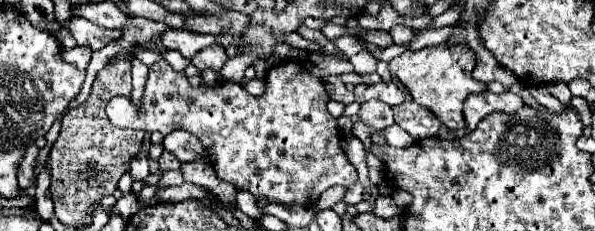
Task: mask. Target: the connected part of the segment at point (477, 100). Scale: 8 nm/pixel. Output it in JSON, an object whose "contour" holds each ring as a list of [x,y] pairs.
{"contour":[[[483,92],[483,94],[471,94],[465,104],[463,104],[463,116],[465,116],[465,128],[471,132],[477,128],[477,124],[493,112],[505,112],[513,114],[523,106],[523,100],[515,96],[513,92],[505,94],[493,94],[493,92]]]}

